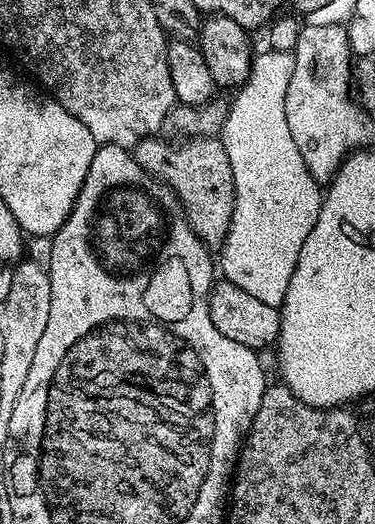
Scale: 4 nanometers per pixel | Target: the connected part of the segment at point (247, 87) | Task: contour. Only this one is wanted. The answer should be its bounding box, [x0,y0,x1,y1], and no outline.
[220,47,324,307]

